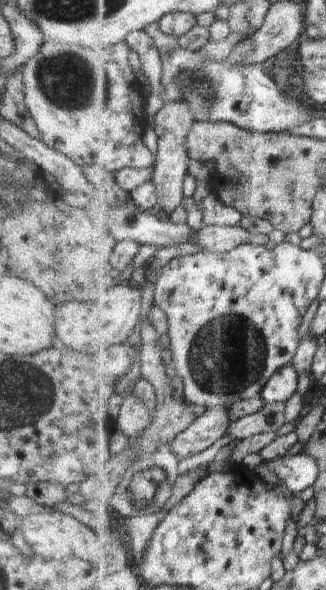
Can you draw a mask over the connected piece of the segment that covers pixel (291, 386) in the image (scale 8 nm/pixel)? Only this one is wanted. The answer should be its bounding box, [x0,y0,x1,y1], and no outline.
[260,364,299,404]

